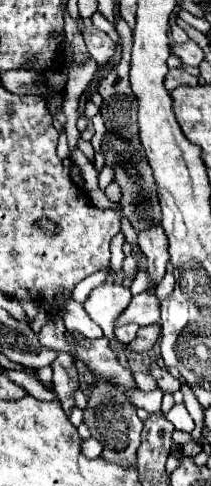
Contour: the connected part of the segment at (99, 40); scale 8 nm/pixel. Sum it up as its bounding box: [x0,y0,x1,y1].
[83,28,115,66]

